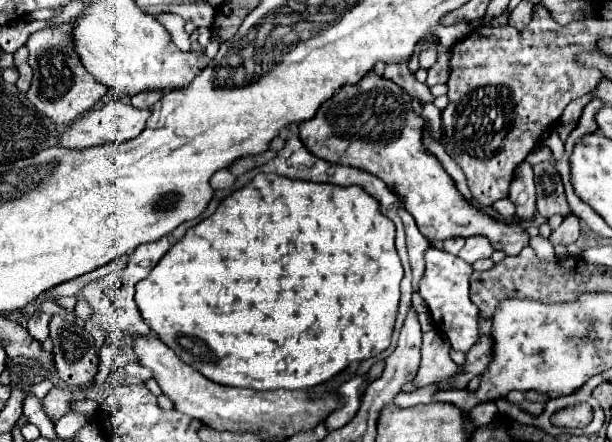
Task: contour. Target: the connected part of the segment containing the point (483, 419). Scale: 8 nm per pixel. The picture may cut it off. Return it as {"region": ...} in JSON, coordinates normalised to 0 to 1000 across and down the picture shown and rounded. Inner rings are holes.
{"region":[[[794,907],[794,912],[784,912],[778,916],[771,930],[765,930],[768,943],[775,948],[778,962],[797,962],[810,939],[814,939],[814,925],[810,925],[810,912],[807,907]]]}

